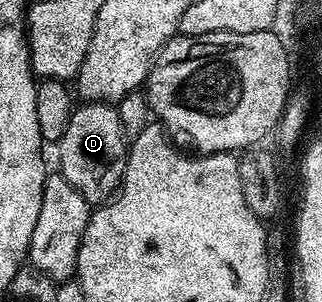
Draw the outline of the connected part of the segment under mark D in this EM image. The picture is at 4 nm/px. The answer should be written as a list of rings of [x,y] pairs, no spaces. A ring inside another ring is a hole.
[[[86,101],[75,106],[68,129],[64,129],[64,137],[58,140],[56,150],[57,170],[87,203],[101,205],[107,202],[122,185],[128,154],[128,139],[117,106],[110,101]]]

